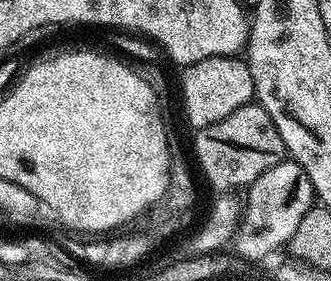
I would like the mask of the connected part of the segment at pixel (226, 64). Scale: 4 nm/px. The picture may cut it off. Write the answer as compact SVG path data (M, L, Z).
M231 55L207 57L184 68L180 74L181 103L185 106L185 119L193 129L215 125L215 121L223 121L223 117L231 117L235 109L254 102L251 69L244 58Z

